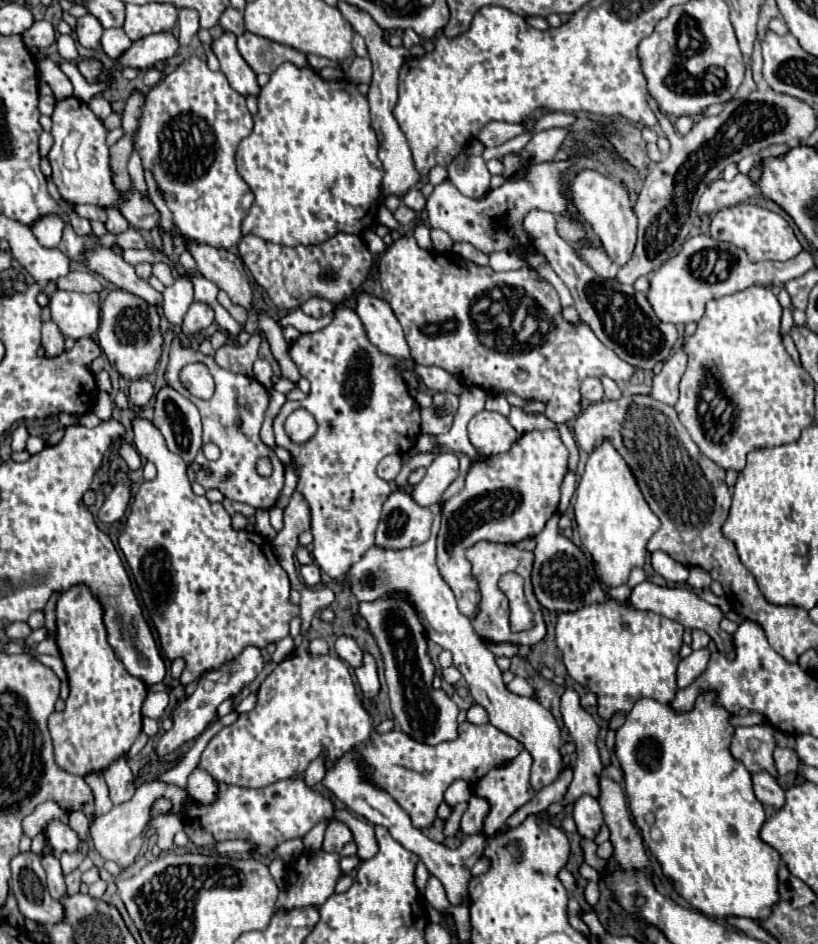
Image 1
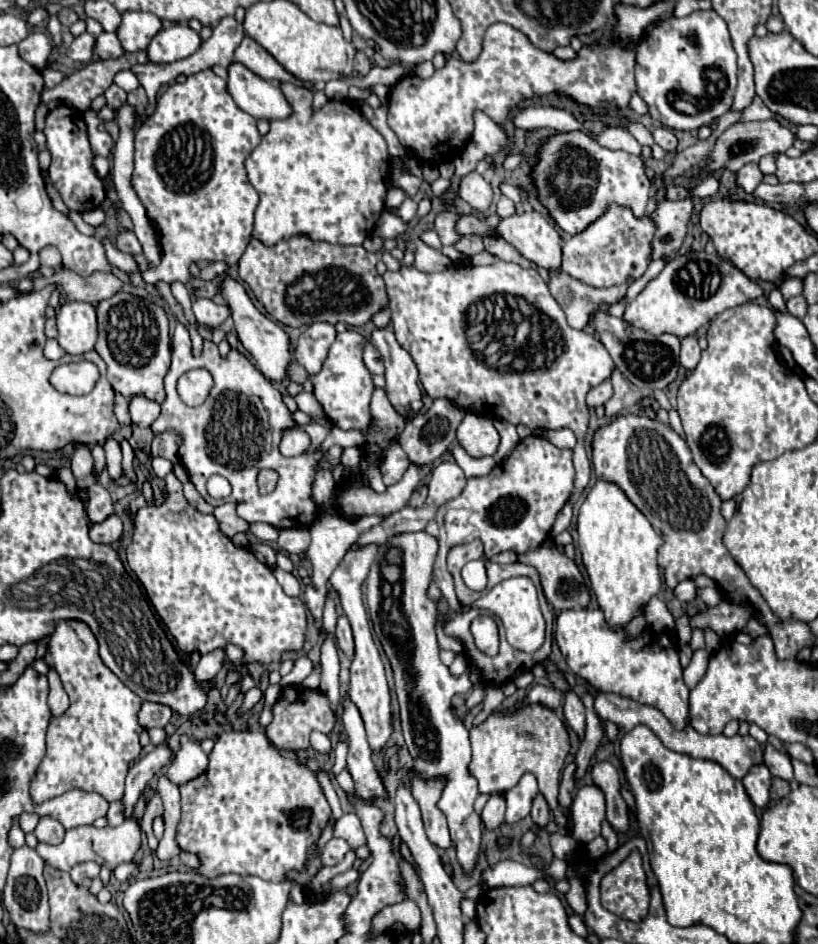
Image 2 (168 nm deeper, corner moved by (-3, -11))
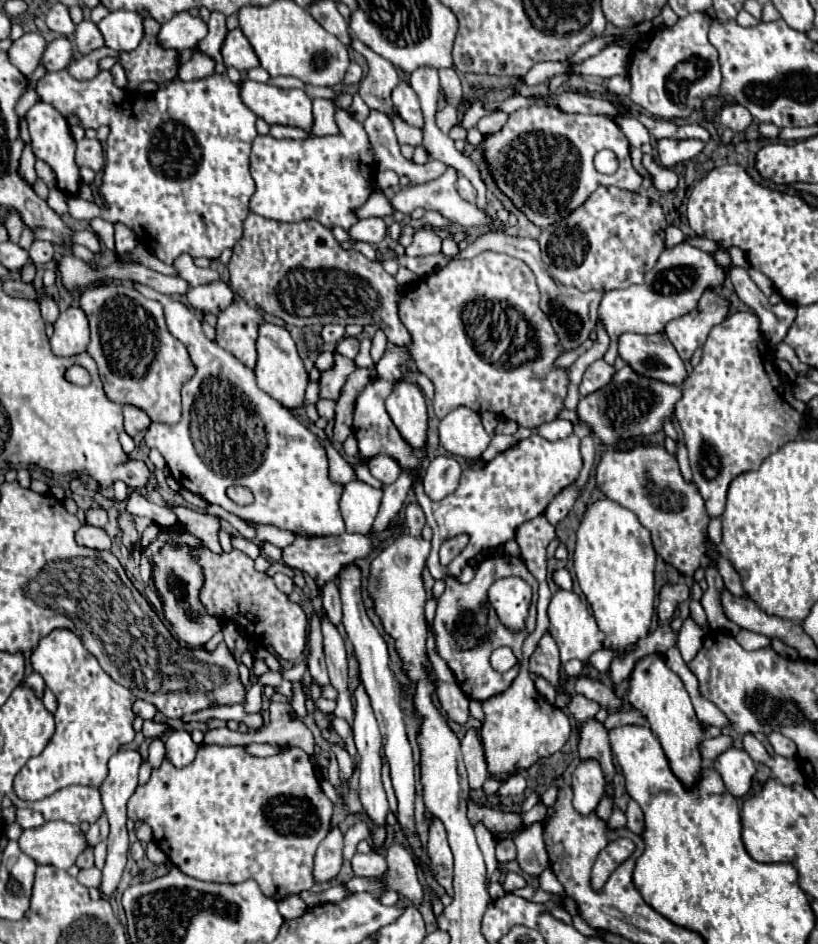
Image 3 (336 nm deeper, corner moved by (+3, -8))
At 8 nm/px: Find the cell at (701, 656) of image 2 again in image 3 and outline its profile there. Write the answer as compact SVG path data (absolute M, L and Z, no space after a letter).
M691 617L683 621L683 627L679 629L679 639L677 639L677 649L681 651L681 657L685 661L691 661L697 651L703 645L703 637L705 637L705 629L701 625L697 625Z

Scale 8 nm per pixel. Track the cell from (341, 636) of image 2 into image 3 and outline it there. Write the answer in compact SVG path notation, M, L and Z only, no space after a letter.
M329 581L321 587L321 601L323 601L323 609L327 611L329 619L335 625L339 625L341 623L341 599L339 599L339 589L335 581Z

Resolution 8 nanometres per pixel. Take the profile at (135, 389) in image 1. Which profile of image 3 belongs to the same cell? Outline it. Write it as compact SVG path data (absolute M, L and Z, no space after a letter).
M133 405L123 407L123 417L125 417L125 433L131 437L135 437L137 433L141 433L151 425L151 419L147 417L147 413L143 413Z

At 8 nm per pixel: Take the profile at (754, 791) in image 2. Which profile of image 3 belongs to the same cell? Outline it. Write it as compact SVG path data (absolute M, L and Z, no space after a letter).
M729 747L729 751L723 751L711 765L723 779L725 789L733 795L733 797L745 797L749 787L751 787L751 779L755 775L755 763L753 759L749 759L749 755L745 755L743 749L737 747Z

